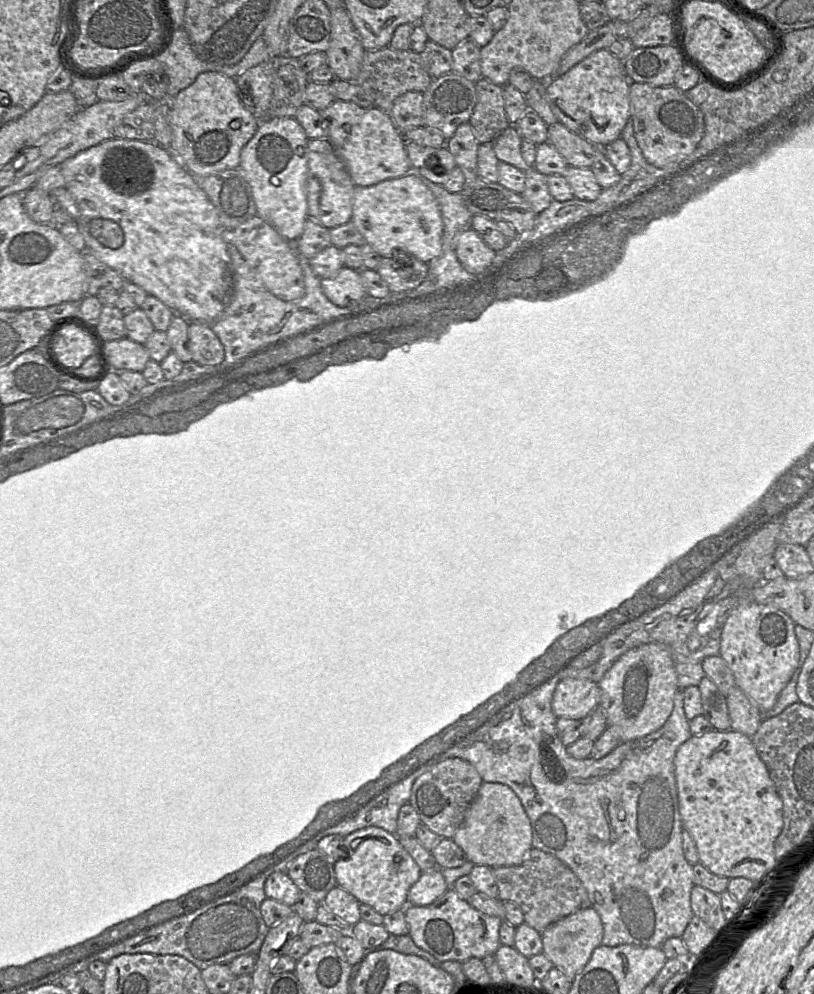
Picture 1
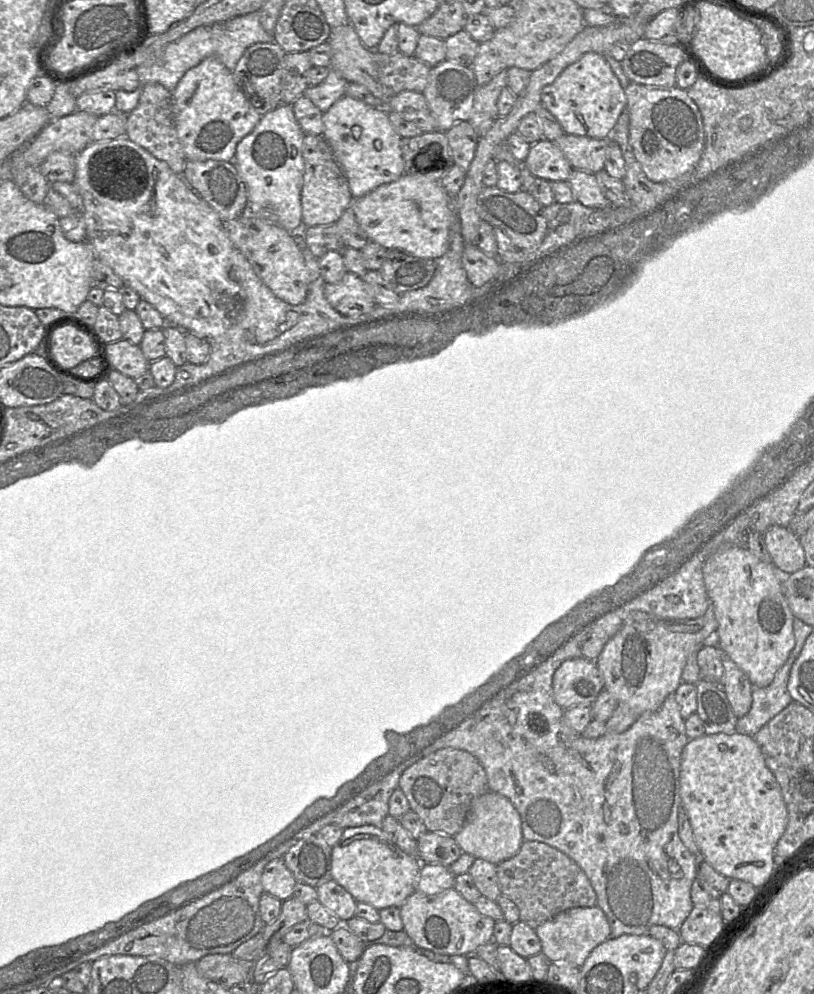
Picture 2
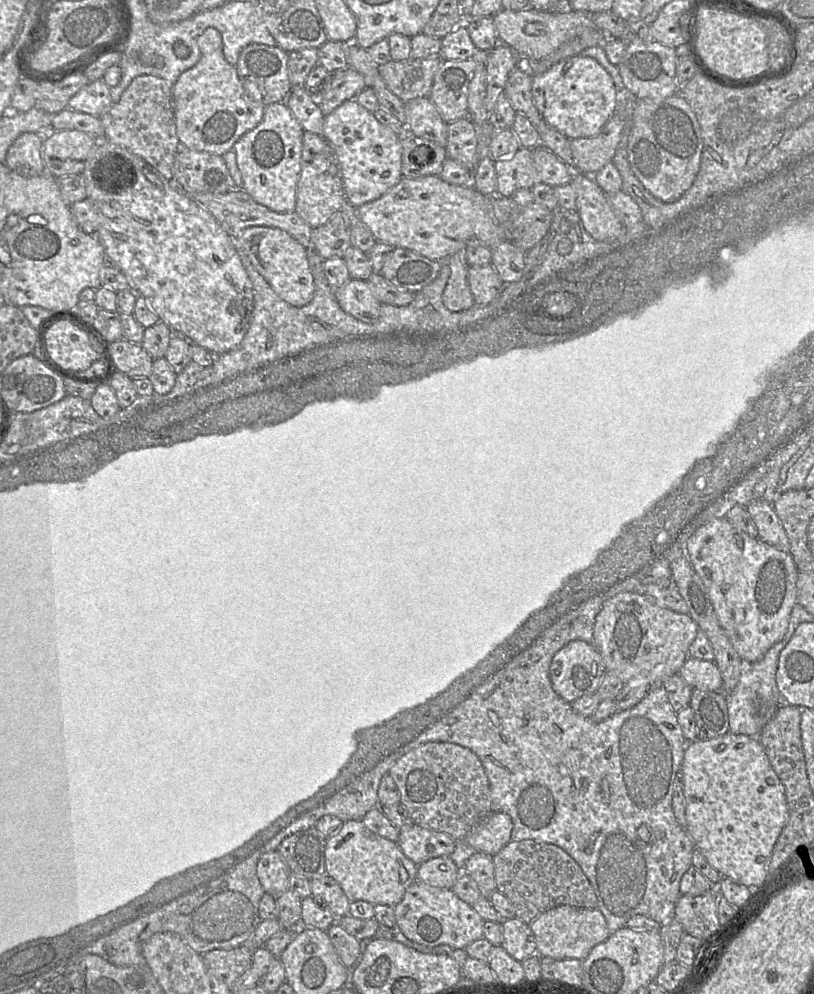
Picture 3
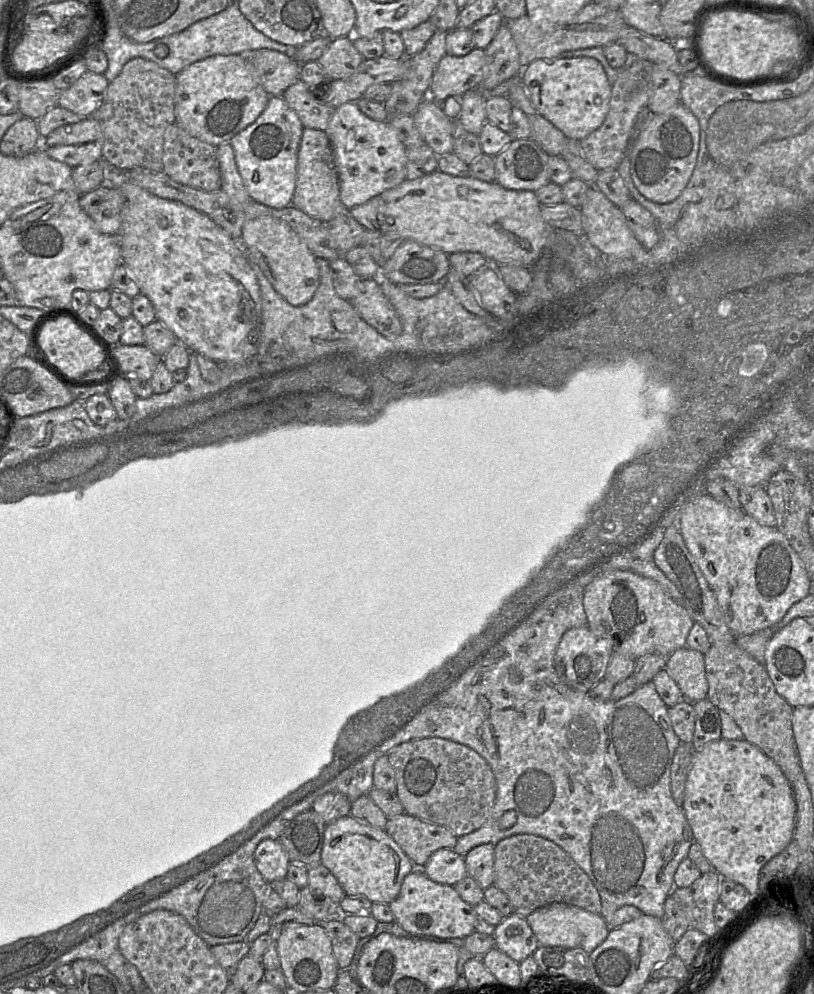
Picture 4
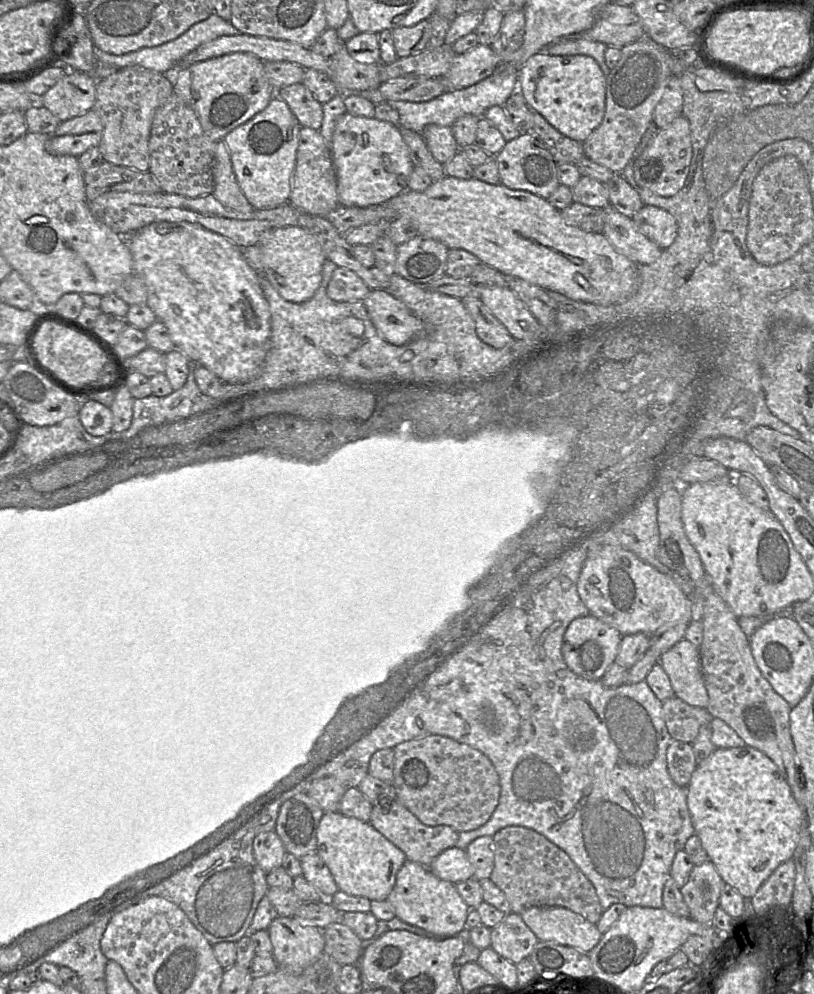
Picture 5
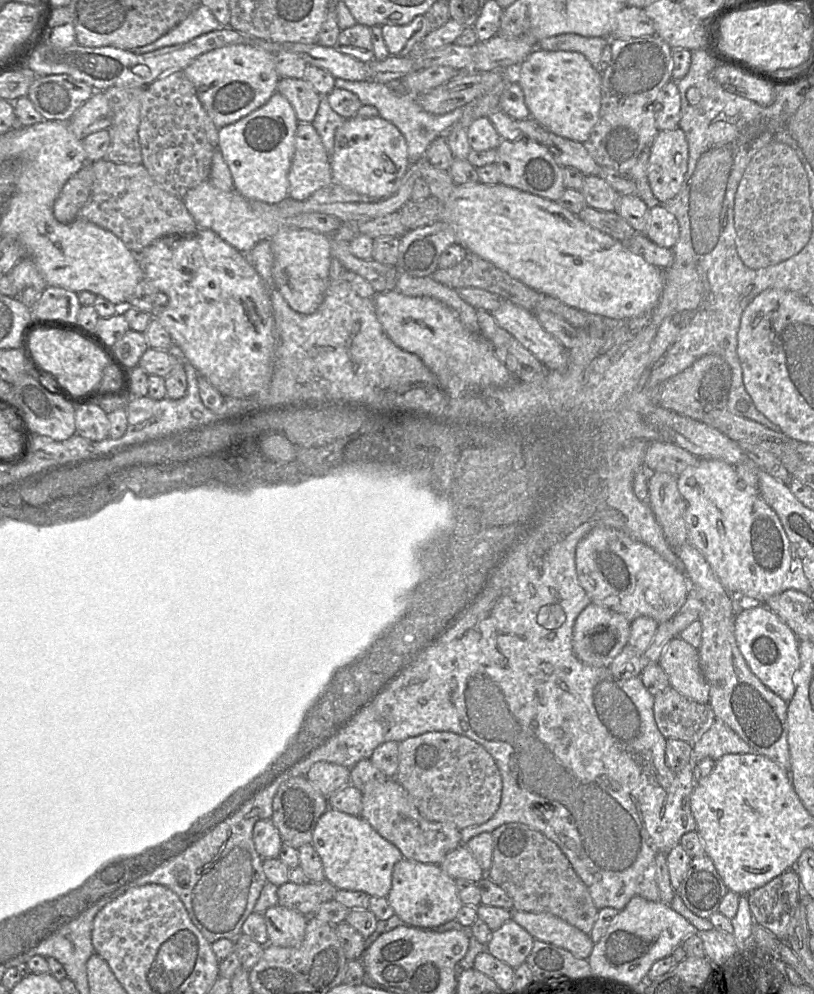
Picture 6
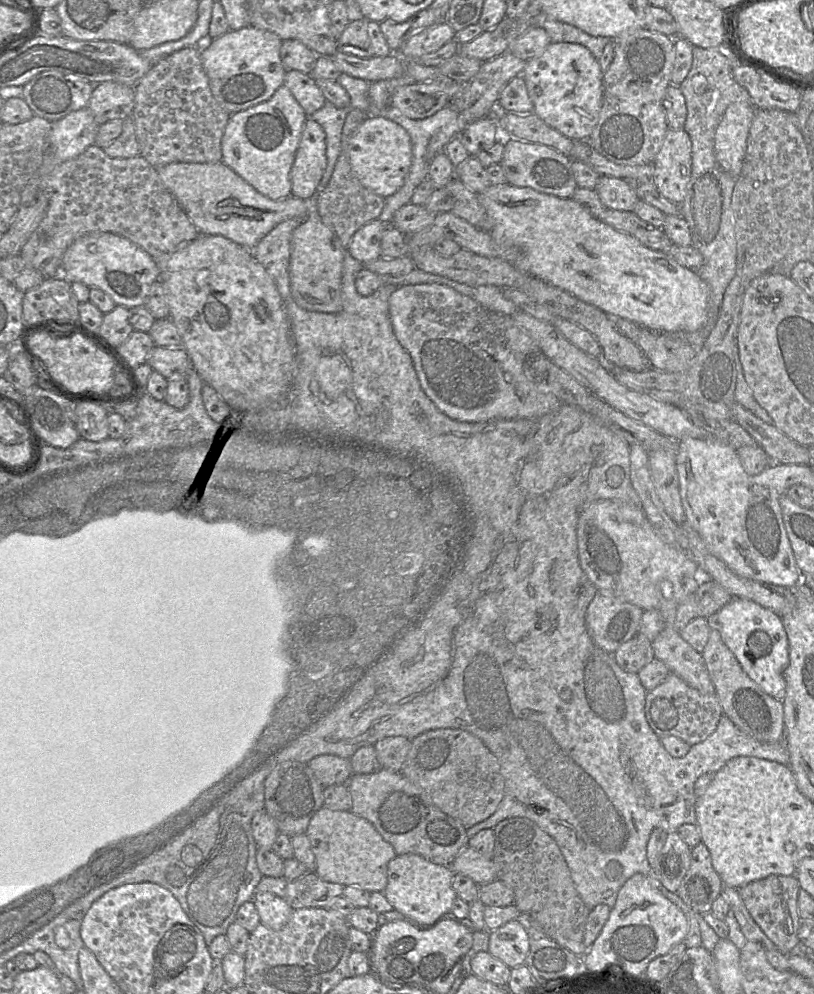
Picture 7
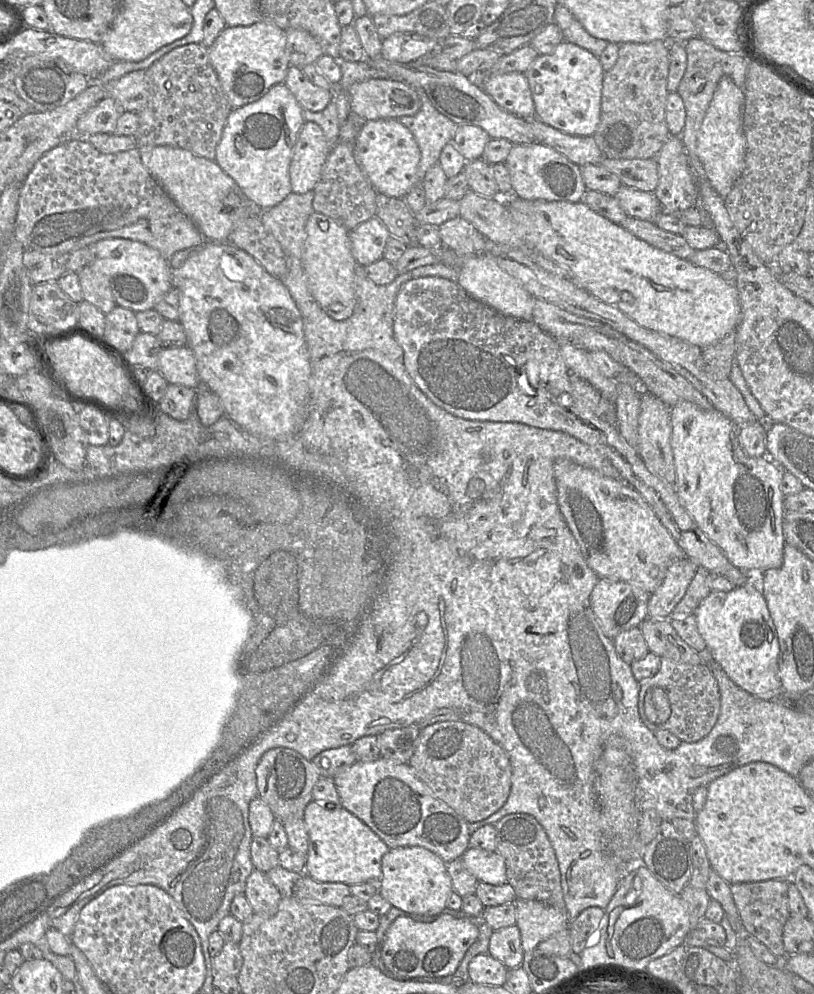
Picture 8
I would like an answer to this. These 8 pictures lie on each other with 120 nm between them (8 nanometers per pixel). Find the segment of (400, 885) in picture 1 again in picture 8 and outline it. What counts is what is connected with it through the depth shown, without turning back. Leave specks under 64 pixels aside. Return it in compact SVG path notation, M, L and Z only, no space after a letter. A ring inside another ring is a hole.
M312 800L305 808L304 823L309 835L304 873L318 882L379 883L382 858L390 848L361 820L340 805L334 808Z

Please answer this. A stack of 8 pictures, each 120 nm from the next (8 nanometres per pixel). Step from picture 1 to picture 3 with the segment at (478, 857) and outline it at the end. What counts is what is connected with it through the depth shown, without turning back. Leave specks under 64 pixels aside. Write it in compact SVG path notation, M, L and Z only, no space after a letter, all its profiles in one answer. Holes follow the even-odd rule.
M502 812L491 813L480 821L464 838L478 852L494 856L511 841L513 822Z

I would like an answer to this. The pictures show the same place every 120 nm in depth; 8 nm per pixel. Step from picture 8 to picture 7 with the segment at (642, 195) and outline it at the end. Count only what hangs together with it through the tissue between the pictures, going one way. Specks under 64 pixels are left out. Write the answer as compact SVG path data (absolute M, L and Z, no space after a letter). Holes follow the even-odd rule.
M601 175L594 190L608 209L633 212L639 198L627 181Z

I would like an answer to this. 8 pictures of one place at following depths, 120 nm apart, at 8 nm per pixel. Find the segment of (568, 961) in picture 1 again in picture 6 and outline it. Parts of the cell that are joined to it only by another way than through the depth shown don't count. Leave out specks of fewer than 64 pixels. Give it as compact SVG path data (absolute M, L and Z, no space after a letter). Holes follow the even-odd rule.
M512 911L512 920L523 927L534 940L540 940L587 959L594 943L586 934L563 919L547 912Z

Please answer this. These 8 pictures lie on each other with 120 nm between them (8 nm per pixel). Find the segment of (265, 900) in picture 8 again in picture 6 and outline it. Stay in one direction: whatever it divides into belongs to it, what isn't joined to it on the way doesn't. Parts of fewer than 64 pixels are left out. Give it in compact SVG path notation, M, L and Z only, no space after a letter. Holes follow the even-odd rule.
M279 904L268 908L263 916L269 944L281 947L301 944L305 936L307 916Z

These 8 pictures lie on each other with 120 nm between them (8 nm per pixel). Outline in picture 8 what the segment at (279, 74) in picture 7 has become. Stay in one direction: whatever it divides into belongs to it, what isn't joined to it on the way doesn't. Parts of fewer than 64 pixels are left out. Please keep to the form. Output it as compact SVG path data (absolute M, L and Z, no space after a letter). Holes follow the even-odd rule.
M267 20L250 26L226 26L208 48L208 56L232 108L257 101L273 85L284 83L290 67L286 32Z

